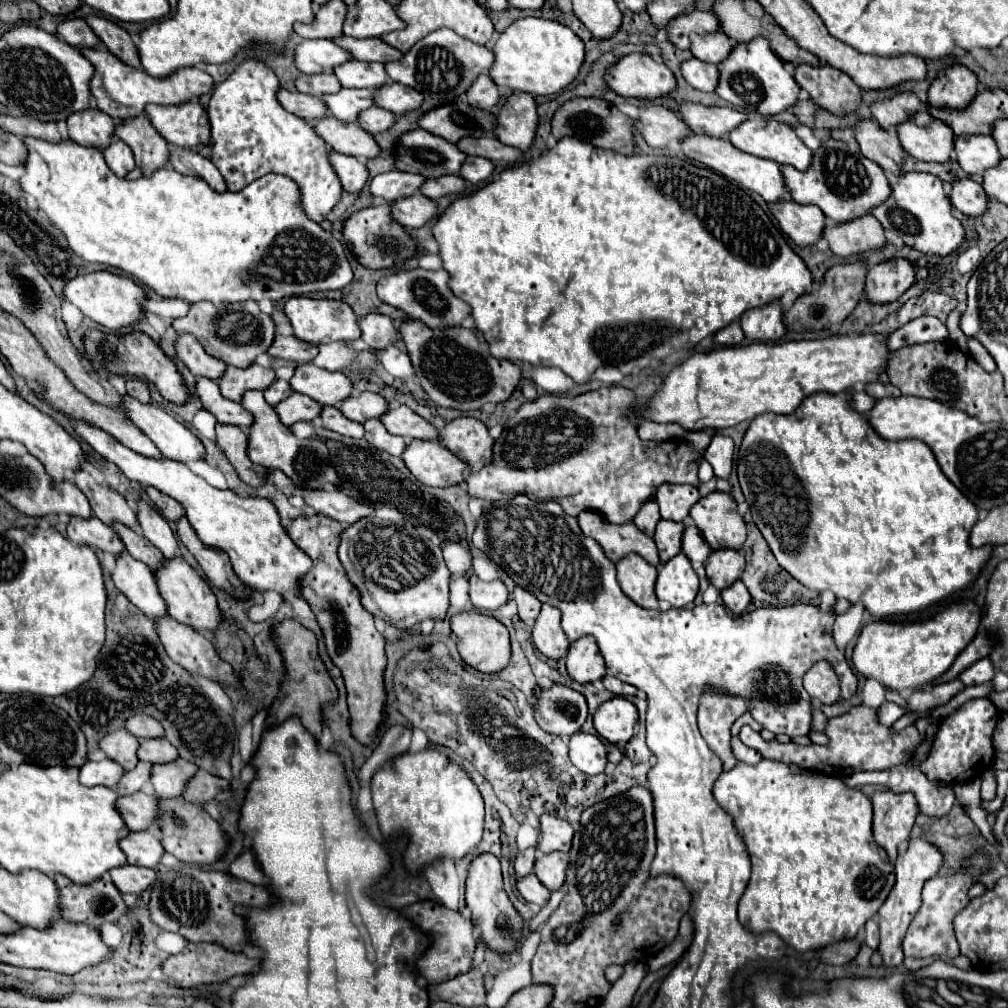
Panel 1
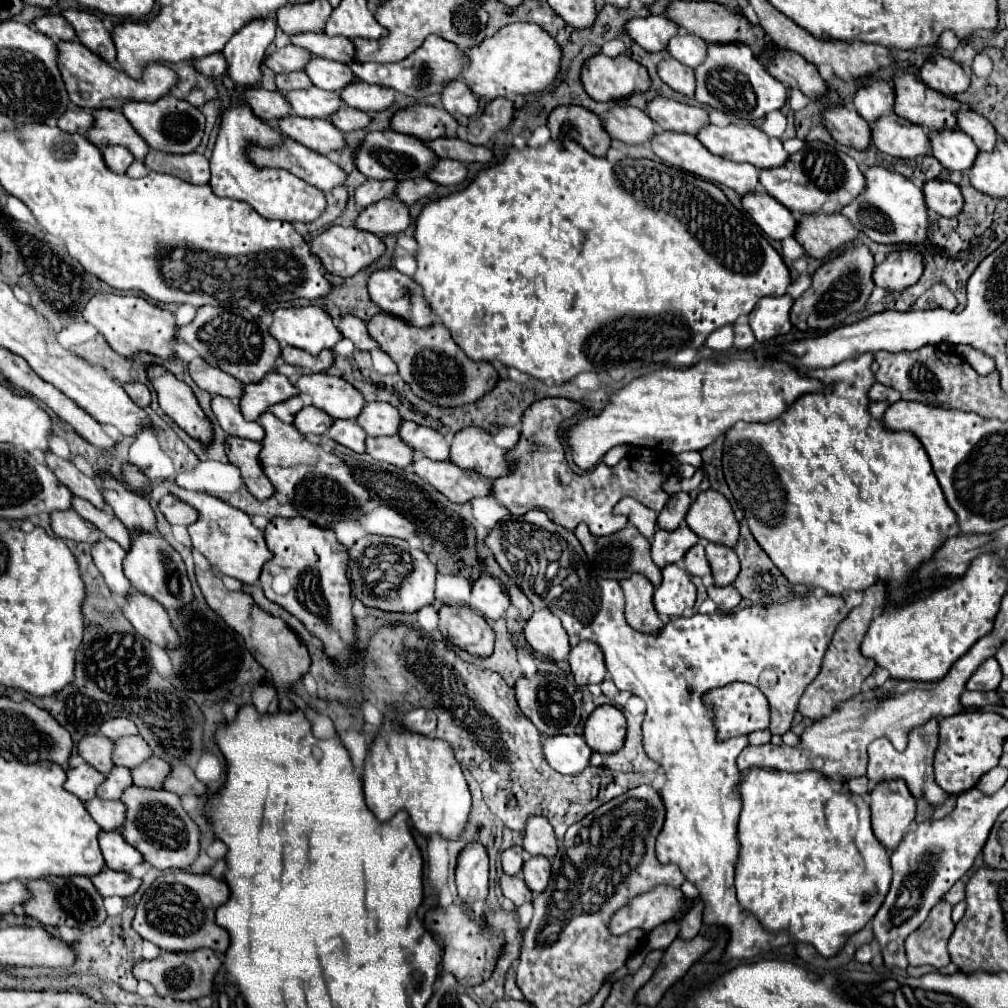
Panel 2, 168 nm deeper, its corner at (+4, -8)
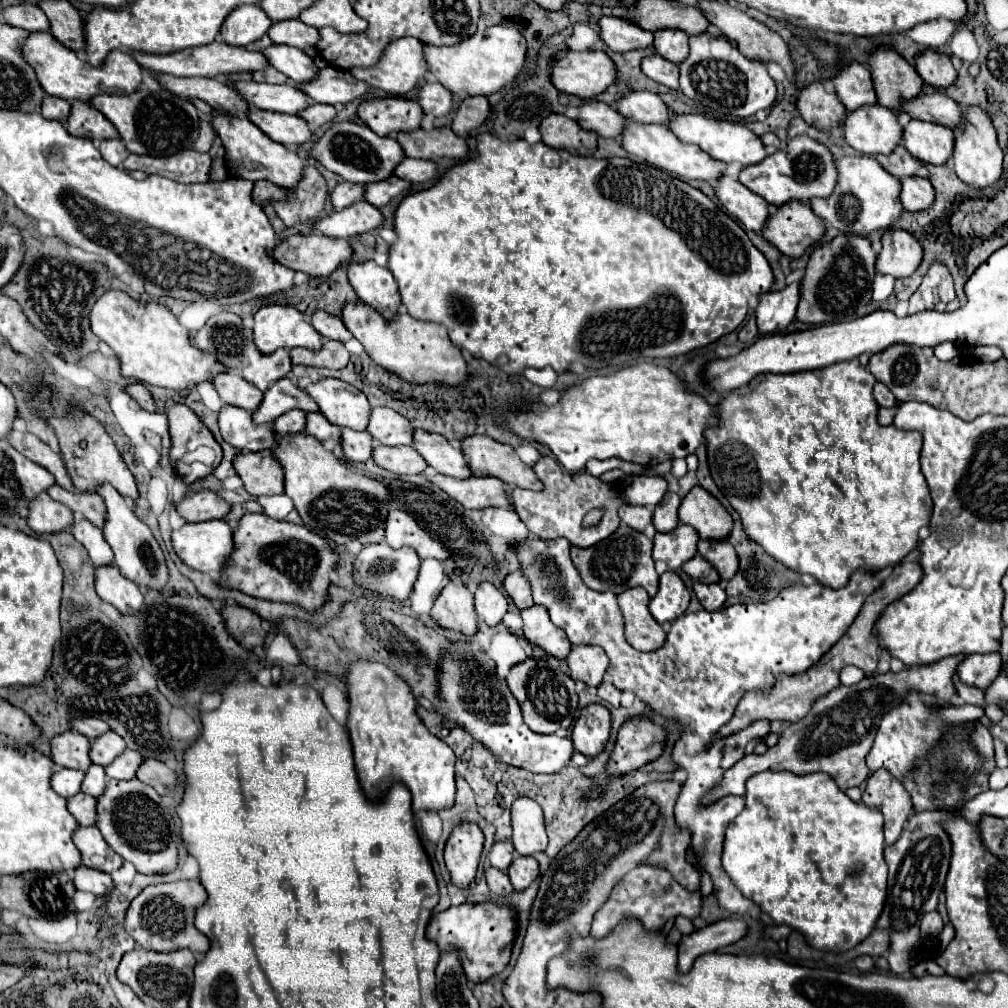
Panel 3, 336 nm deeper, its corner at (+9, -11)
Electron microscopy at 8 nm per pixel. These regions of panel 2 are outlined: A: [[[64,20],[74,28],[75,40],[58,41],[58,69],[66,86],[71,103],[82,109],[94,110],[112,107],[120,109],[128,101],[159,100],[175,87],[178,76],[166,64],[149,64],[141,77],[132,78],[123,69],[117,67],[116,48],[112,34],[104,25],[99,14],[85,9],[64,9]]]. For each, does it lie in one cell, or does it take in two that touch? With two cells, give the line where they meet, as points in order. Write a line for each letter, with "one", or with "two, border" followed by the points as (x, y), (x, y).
A: two, border (75, 40), (79, 40), (98, 56), (116, 66)

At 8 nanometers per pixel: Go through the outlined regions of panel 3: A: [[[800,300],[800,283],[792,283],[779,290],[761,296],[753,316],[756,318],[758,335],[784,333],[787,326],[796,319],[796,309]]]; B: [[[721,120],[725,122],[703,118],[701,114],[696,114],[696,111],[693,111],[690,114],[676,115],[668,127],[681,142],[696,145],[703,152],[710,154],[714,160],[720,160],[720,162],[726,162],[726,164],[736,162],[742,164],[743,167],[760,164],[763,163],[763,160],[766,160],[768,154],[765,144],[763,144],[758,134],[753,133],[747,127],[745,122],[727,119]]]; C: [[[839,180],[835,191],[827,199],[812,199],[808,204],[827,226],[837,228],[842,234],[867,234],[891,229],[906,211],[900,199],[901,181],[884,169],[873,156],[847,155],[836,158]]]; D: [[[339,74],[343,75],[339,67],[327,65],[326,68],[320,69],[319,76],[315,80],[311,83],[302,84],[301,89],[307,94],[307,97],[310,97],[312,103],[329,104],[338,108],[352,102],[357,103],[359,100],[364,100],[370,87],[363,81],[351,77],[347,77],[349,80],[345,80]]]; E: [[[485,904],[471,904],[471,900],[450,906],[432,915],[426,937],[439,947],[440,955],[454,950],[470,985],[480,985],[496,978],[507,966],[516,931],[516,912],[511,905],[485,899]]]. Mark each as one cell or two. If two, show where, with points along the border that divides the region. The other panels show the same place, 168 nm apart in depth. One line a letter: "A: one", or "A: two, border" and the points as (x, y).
A: one
B: one
C: one
D: one
E: one

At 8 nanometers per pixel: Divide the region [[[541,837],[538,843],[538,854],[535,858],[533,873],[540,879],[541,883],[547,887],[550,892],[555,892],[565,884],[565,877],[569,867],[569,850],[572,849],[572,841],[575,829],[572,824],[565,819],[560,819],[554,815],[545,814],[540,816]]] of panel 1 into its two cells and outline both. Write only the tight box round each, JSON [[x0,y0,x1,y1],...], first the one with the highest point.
[[538,814,575,854],[533,851,569,892]]

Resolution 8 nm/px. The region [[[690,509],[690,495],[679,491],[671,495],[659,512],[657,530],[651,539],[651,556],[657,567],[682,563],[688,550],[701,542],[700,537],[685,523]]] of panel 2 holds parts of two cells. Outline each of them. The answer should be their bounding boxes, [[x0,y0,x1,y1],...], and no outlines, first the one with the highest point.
[[657,491,691,531],[651,522,700,568]]

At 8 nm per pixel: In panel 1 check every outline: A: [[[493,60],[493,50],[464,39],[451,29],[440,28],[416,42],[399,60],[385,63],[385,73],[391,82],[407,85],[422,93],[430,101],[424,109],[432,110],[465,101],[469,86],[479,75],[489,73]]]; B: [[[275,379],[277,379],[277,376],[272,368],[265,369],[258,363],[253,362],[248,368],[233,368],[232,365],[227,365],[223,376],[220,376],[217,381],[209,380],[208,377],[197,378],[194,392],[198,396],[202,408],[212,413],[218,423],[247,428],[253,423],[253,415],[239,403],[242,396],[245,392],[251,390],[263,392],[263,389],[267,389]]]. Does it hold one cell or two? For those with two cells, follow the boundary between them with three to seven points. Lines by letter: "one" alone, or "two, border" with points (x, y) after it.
A: one
B: two, border (217, 381), (219, 391), (226, 398), (238, 402)

